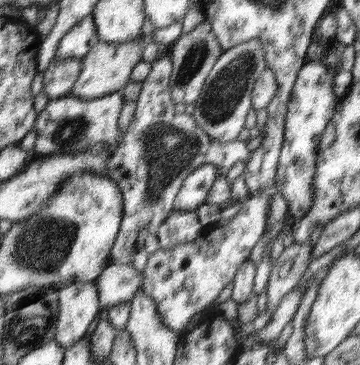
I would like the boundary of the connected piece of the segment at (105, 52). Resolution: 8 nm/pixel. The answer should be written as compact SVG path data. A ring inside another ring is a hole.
M141 36L125 43L99 41L81 58L80 74L70 94L85 99L95 99L125 87L130 82L135 67L142 61L143 49Z

